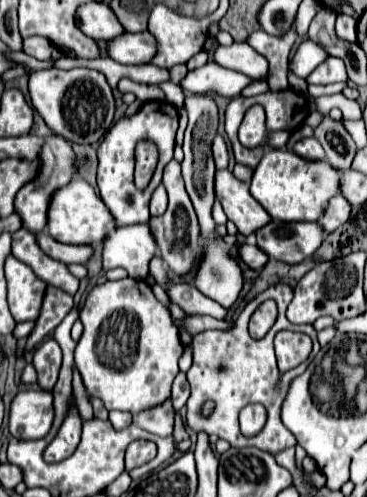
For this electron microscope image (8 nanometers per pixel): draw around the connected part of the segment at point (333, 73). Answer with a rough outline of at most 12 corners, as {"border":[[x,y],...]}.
{"border":[[328,58],[308,78],[308,84],[348,82],[340,58]]}

